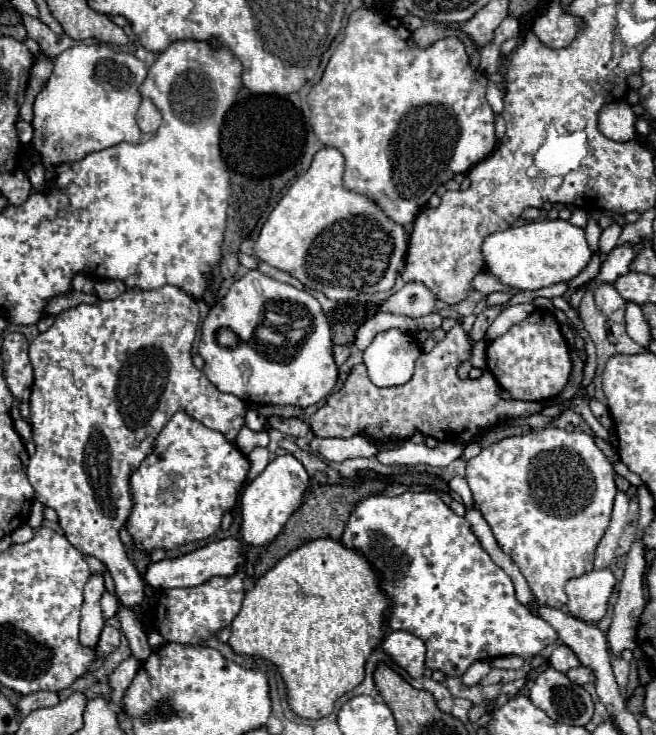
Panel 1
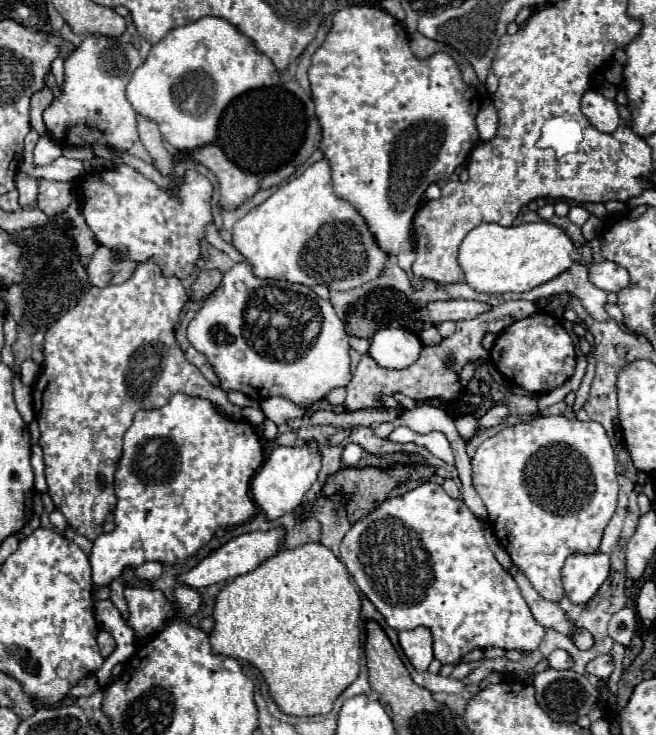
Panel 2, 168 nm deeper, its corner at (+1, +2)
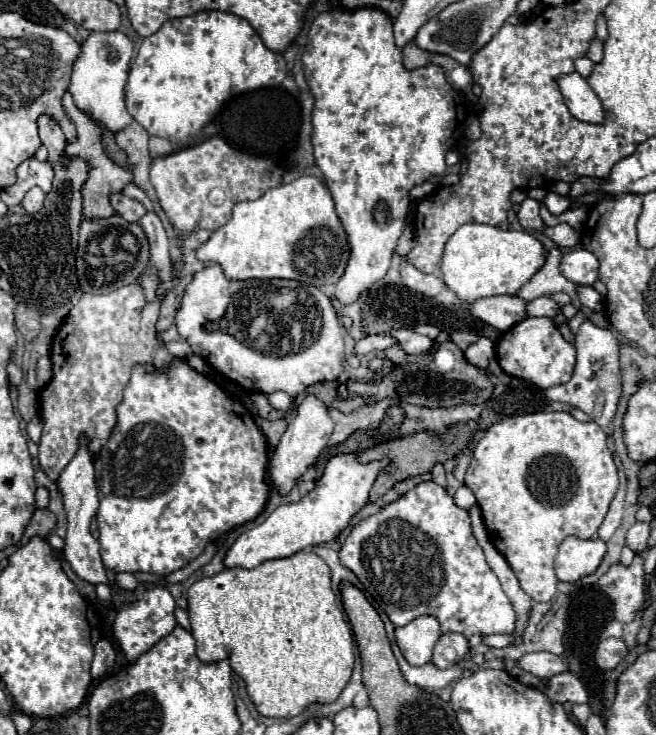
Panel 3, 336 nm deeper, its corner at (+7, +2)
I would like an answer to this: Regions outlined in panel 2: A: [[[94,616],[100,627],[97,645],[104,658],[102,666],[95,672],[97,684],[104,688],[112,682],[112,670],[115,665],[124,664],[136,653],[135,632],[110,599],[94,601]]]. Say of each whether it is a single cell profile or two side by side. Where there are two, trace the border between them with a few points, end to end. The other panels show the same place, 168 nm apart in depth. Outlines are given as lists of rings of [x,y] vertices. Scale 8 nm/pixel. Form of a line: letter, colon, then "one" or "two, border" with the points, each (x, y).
A: two, border (100, 629), (104, 629), (115, 642), (114, 650), (104, 659)

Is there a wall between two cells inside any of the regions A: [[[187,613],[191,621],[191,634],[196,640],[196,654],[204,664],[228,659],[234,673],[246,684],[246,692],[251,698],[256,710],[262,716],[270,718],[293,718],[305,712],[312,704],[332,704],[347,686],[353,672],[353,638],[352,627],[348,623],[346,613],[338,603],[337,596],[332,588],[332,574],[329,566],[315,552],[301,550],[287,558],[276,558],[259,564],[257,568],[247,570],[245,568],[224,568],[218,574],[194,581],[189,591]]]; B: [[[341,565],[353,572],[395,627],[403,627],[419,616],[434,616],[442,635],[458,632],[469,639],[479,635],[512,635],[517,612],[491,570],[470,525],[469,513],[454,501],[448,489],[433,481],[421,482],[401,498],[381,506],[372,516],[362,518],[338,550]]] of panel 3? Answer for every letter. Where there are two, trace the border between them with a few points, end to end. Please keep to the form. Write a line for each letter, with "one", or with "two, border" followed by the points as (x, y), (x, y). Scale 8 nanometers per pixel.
A: one
B: one

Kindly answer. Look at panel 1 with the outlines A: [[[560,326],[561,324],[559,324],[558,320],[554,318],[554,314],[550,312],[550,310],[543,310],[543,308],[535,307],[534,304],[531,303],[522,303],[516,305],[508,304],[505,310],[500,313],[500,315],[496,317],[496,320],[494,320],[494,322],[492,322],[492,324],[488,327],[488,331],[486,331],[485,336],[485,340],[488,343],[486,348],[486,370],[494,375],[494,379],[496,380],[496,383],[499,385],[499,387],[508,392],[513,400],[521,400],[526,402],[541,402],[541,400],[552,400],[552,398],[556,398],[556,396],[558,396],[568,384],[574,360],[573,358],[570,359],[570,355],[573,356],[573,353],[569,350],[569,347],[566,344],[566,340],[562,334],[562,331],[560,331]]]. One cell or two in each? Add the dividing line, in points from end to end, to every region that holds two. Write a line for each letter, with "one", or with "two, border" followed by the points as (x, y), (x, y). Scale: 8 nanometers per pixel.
A: two, border (535, 309), (520, 321), (513, 323), (489, 343)

